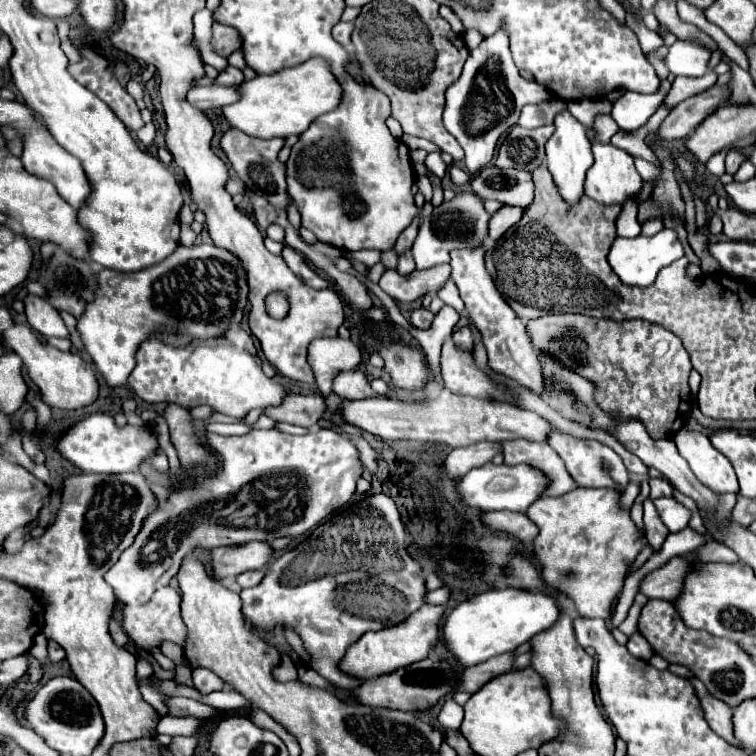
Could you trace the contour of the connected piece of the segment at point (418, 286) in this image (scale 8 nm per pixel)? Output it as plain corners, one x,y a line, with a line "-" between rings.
440,264
428,270
414,270
408,276
398,274
398,270
386,270
378,282
378,286
392,296
396,302
414,302
416,298
438,292
446,280
450,278
450,266

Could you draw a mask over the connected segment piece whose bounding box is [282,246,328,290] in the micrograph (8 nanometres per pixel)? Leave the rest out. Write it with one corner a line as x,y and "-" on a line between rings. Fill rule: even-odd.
286,246
284,252
282,252
282,258
286,260
288,268
290,268
298,278
304,280
304,284
308,284
308,286
312,286
312,288
316,288
316,290
320,290
320,288
328,288
328,282
326,282
324,278
320,278
320,276
306,264
304,256
298,254
294,248

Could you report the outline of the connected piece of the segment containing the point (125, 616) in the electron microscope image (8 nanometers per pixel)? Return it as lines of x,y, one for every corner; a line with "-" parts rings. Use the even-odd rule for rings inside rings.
164,586
154,592
154,596
140,606
124,606
122,608
122,628
124,632
146,652
152,648
160,648
164,640
174,642
178,646
184,646
188,638
188,630
180,616
180,594
172,586

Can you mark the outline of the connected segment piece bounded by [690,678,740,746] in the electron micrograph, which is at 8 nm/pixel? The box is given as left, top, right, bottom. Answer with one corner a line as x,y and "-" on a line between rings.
692,678
690,680
696,688
696,694
700,698
700,704
706,712
706,722
708,726
720,736
724,738
728,744
734,744
734,746
740,746
740,742
736,742
734,738
734,730
732,730
732,708
726,704
726,702
720,702
718,698
712,698
712,694
708,694
706,686
698,680
698,678

